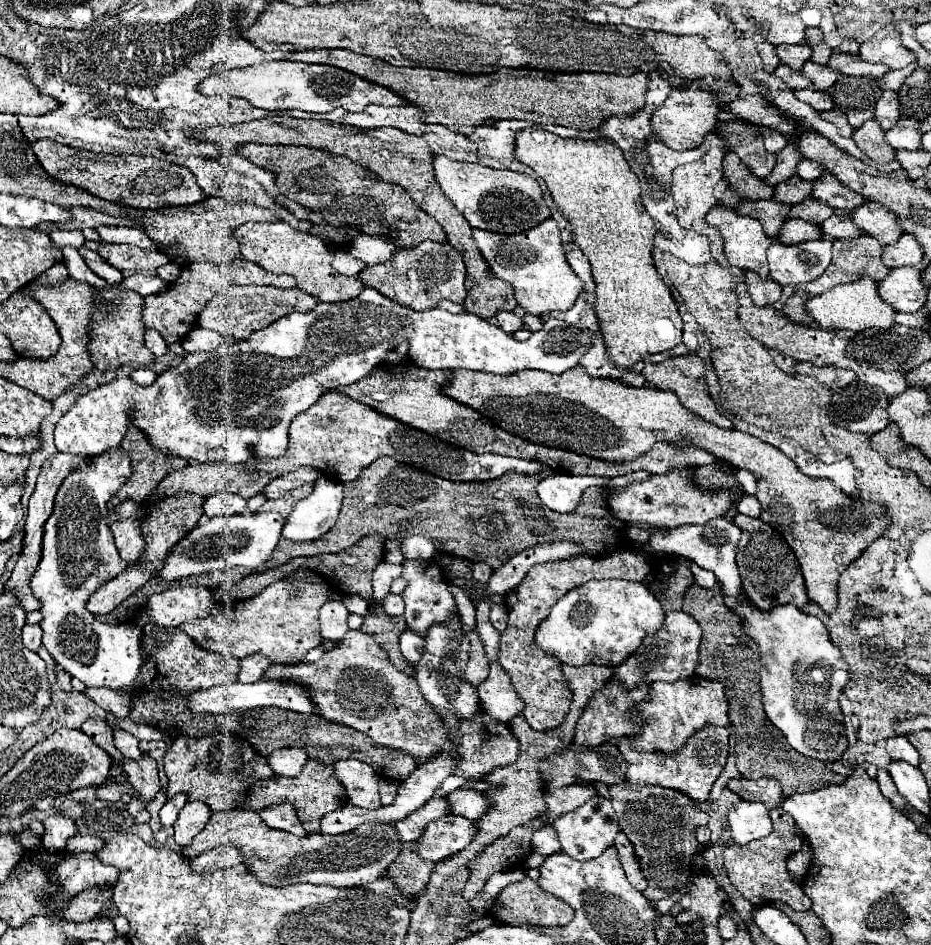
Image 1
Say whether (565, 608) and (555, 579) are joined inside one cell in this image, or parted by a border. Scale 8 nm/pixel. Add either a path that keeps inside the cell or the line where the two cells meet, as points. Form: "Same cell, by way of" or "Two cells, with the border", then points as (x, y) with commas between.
Two cells, with the border (563, 664), (553, 653), (544, 651), (535, 640), (538, 627), (547, 617), (550, 609), (566, 593), (593, 580), (628, 580), (641, 583)

